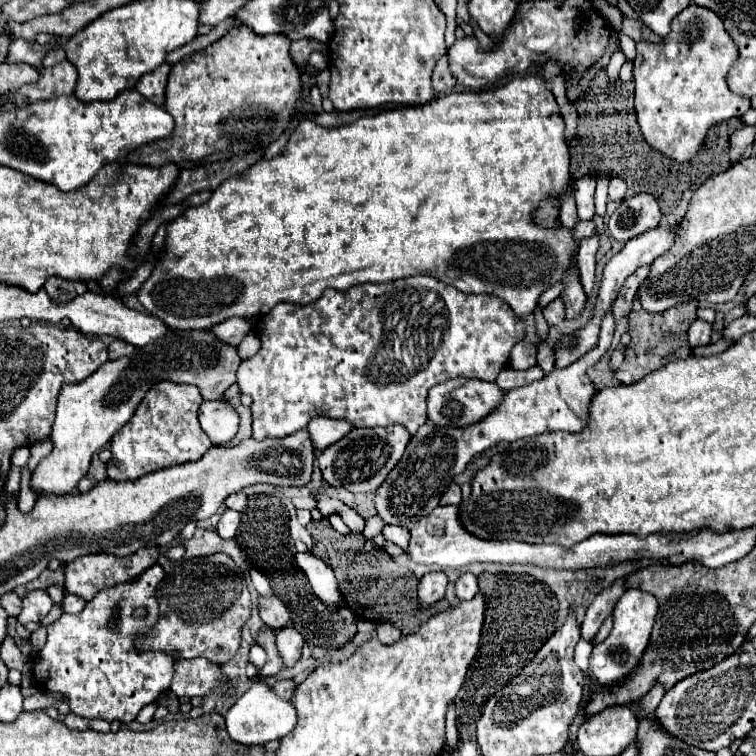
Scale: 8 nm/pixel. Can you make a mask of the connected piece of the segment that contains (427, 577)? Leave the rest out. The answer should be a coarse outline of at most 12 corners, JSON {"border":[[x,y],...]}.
{"border":[[430,572],[418,584],[424,610],[444,598],[446,574]]}

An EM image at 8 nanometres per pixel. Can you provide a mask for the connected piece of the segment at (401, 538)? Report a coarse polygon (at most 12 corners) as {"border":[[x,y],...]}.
{"border":[[384,526],[386,540],[408,548],[410,532],[400,526]]}

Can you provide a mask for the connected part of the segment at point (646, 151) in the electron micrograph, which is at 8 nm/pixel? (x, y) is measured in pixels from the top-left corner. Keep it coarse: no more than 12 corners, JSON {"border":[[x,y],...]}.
{"border":[[606,70],[572,104],[572,176],[618,174],[664,214],[730,166],[738,118],[714,124],[686,164],[648,146],[634,82]]}

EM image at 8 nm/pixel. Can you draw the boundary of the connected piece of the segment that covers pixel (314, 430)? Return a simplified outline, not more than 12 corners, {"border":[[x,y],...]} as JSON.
{"border":[[318,416],[308,424],[314,446],[324,450],[344,438],[350,422]]}

